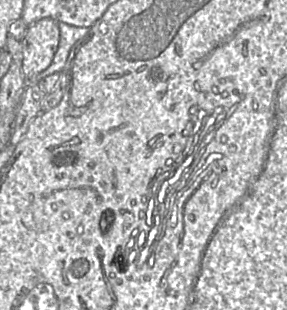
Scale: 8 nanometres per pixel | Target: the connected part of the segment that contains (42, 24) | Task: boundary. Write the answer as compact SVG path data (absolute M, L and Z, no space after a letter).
M52 18L28 25L25 36L20 40L23 47L22 71L26 80L48 68L58 49L59 39L59 25Z

